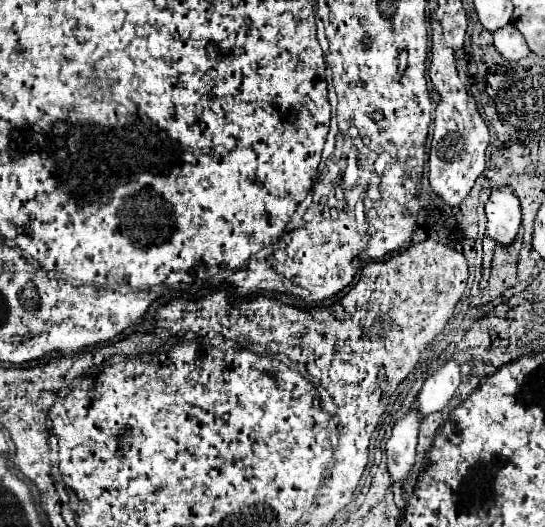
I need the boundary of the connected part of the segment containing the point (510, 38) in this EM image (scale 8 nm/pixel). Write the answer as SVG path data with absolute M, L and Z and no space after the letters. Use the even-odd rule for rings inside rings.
M507 24L497 32L493 32L493 40L495 40L497 52L507 60L521 60L529 54L529 46L523 34L513 24Z

